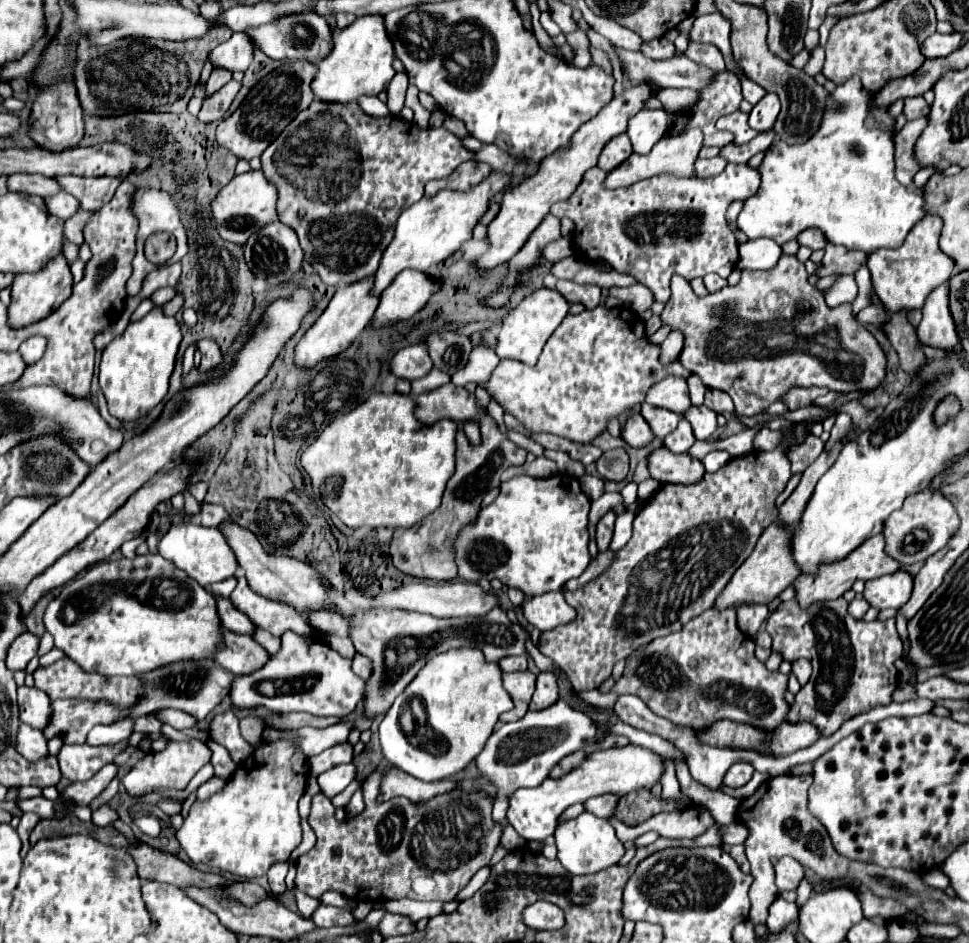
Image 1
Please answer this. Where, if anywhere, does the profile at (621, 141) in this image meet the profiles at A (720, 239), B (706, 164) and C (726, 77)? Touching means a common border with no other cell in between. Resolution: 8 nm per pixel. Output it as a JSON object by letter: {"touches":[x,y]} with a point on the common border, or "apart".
{"A":{"touches":[601,169]},"B":"apart","C":"apart"}

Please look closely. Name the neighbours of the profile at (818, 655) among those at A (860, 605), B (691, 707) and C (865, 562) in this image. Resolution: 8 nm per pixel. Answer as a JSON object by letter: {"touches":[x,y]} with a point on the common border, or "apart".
{"A":{"touches":[851,614]},"B":{"touches":[786,713]},"C":{"touches":[815,602]}}

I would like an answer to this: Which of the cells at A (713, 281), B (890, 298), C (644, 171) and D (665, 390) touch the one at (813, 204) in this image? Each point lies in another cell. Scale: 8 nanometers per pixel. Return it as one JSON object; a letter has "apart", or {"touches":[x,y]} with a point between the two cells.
{"A":"apart","B":{"touches":[903,240]},"C":"apart","D":"apart"}

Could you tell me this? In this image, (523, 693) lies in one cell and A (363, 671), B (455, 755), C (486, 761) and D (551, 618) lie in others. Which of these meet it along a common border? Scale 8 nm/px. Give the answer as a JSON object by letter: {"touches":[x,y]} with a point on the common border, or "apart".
{"A":"apart","B":{"touches":[509,695]},"C":{"touches":[518,719]},"D":"apart"}

